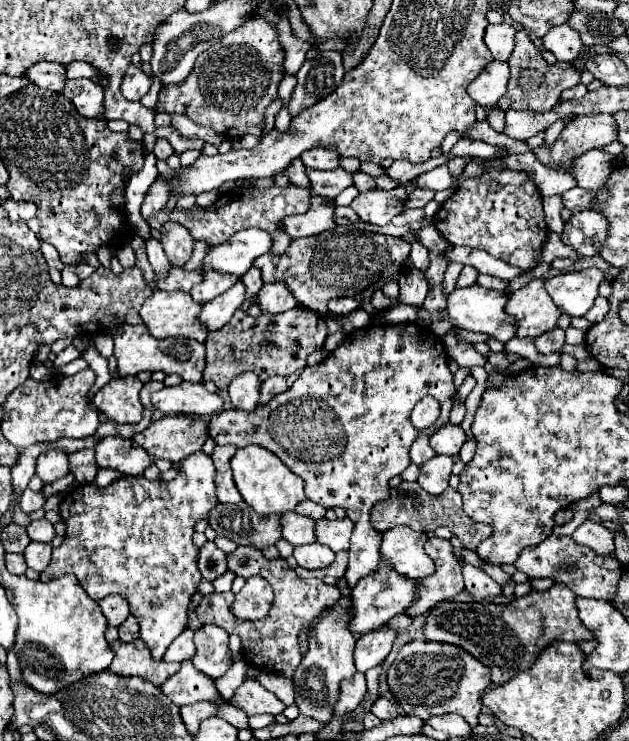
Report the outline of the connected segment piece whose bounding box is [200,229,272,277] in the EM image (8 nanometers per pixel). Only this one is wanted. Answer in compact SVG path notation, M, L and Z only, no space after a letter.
M262 229L238 231L232 235L230 241L210 247L200 269L234 273L234 275L242 277L244 271L250 269L250 265L256 257L270 251L270 245L272 245L272 239Z

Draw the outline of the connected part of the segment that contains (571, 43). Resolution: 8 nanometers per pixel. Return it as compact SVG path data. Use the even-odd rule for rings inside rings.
M558 25L552 27L544 37L542 37L542 45L544 49L548 49L550 53L554 53L554 57L558 61L574 61L576 55L580 53L580 49L584 47L580 41L578 31L574 31L568 25Z

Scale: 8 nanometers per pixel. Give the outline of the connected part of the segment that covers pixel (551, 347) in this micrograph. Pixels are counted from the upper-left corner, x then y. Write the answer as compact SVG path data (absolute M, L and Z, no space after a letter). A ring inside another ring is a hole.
M552 329L552 331L546 331L544 335L536 337L534 339L534 345L538 349L538 353L542 355L548 355L548 353L558 353L564 345L564 331L562 329Z

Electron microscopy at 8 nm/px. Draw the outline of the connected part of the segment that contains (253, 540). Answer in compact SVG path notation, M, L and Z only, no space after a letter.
M244 501L238 505L218 503L206 519L208 527L220 537L232 539L238 545L264 549L280 539L280 515L256 515L256 511Z

